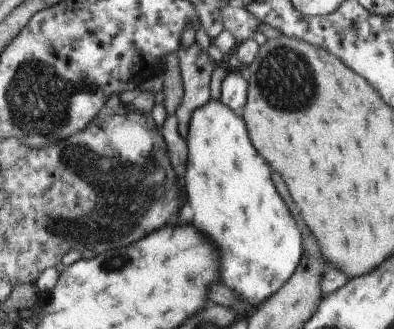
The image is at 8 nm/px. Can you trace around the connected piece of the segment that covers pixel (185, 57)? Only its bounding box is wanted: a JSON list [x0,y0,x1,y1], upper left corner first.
[177,42,216,135]

